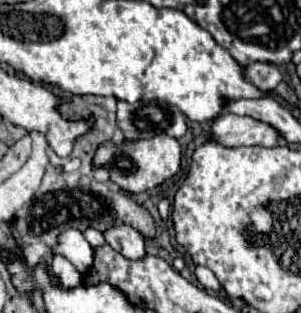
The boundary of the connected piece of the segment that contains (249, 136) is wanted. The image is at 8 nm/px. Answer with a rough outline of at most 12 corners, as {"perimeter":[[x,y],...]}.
{"perimeter":[[225,112],[211,136],[223,146],[275,146],[281,134]]}

